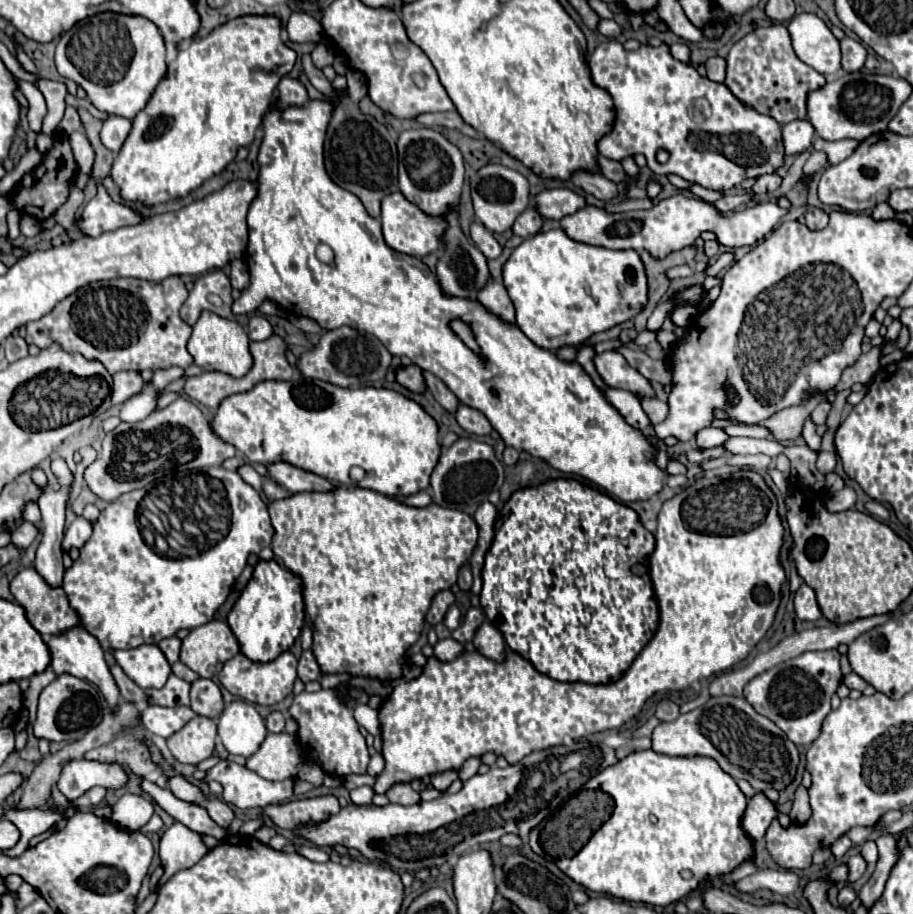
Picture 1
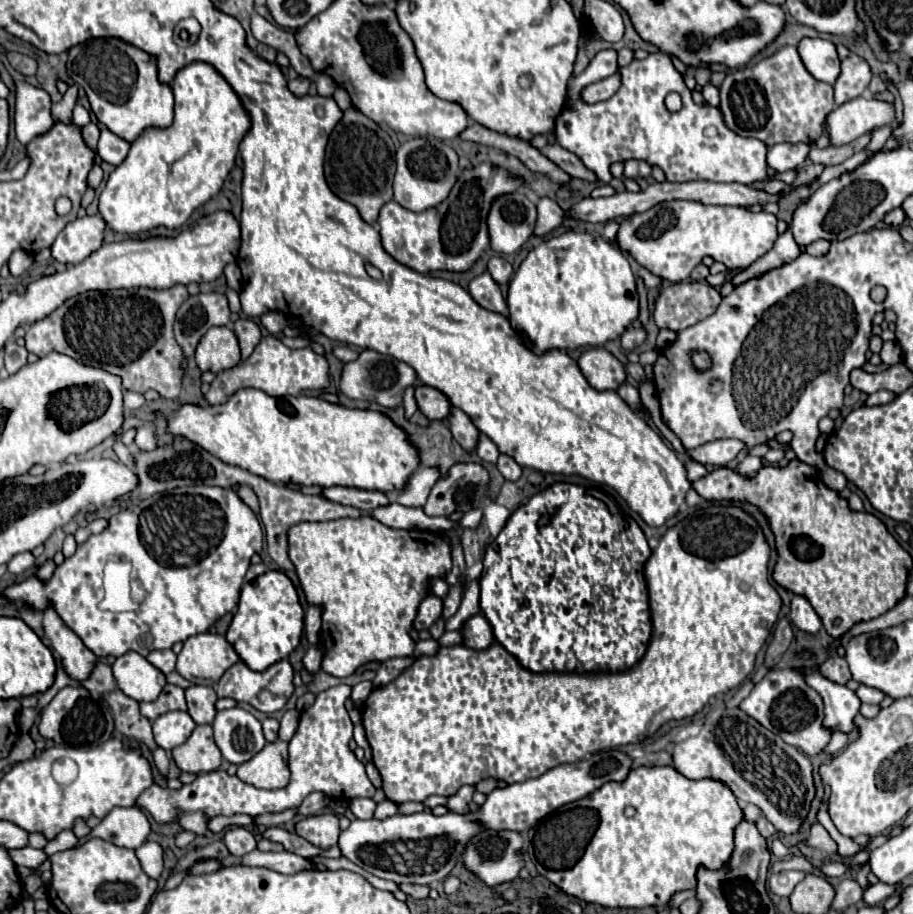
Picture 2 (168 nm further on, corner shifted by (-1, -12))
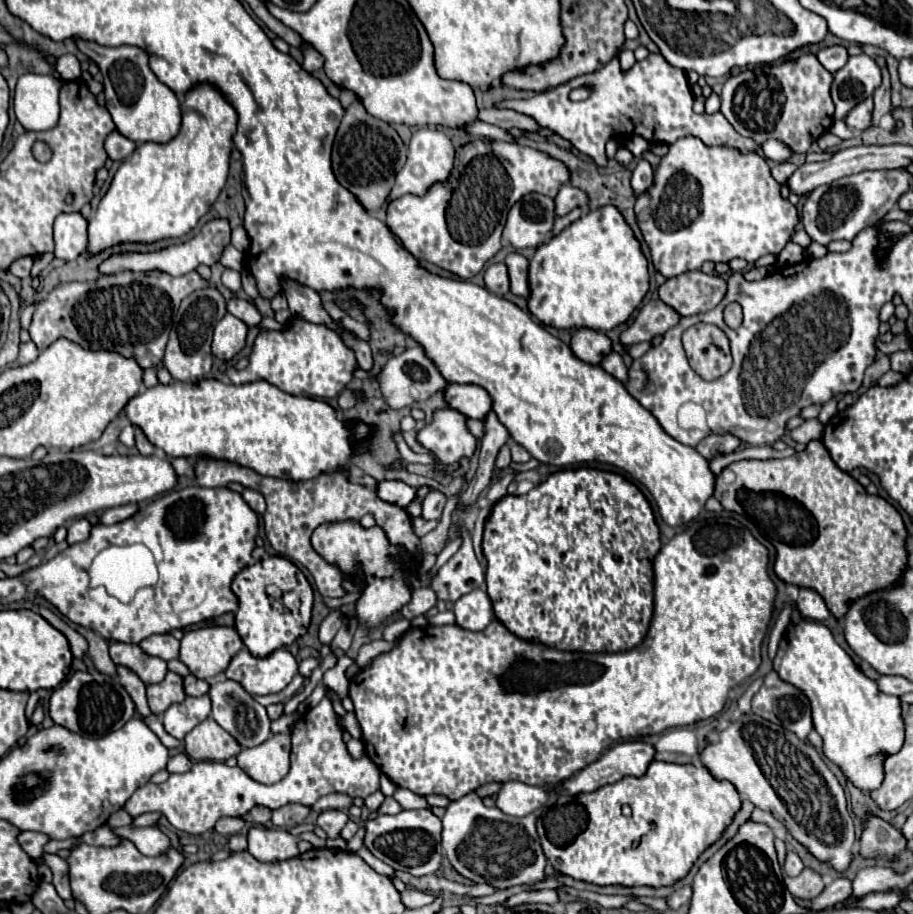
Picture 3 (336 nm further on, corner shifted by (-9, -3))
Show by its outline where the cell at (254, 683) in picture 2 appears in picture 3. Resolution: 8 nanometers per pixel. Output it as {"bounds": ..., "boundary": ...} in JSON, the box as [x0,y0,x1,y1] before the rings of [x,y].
{"bounds":[225,647,297,695],"boundary":[[[243,647],[229,663],[225,675],[235,679],[251,695],[271,695],[283,691],[297,673],[297,661],[287,649],[277,649],[267,657],[253,657]]]}

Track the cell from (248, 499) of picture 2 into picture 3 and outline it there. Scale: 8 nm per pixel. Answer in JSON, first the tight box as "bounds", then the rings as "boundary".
{"bounds":[243,489,265,513],"boundary":[[[245,489],[243,493],[243,499],[245,499],[245,503],[255,511],[255,513],[263,513],[265,511],[265,499],[263,499],[263,495],[259,495],[257,491],[251,491],[251,489]]]}

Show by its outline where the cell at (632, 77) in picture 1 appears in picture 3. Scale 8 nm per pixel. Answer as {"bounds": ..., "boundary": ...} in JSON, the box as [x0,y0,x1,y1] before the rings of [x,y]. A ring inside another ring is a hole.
{"bounds":[495,53,759,167],"boundary":[[[649,53],[647,59],[637,61],[631,71],[621,73],[619,59],[597,71],[595,75],[581,75],[555,91],[539,93],[529,99],[503,99],[495,103],[495,109],[511,109],[531,117],[539,127],[549,127],[563,139],[567,139],[583,155],[589,155],[597,165],[605,167],[605,143],[613,135],[641,135],[649,143],[675,143],[679,137],[695,135],[707,145],[737,147],[743,153],[755,151],[759,145],[753,139],[741,137],[721,113],[697,115],[691,109],[693,95],[687,77],[677,67],[671,67],[661,53]],[[577,87],[589,87],[585,101],[571,101],[569,93]]]}

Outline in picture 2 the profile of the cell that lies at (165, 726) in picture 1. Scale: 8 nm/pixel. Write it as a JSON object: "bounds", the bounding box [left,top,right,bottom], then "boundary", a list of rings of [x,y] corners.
{"bounds":[153,712,197,750],"boundary":[[[167,712],[153,722],[153,734],[157,746],[163,750],[173,750],[183,744],[197,724],[187,712]]]}

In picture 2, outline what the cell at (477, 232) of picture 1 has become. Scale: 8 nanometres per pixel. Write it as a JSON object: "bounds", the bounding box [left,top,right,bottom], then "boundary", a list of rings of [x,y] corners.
{"bounds":[487,256,513,284],"boundary":[[[493,256],[493,258],[489,260],[487,270],[489,270],[489,274],[495,278],[495,282],[499,282],[499,284],[507,284],[507,282],[509,282],[509,276],[513,274],[513,266],[511,266],[507,260],[499,258],[499,256]]]}

